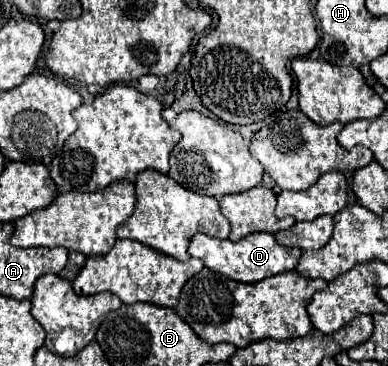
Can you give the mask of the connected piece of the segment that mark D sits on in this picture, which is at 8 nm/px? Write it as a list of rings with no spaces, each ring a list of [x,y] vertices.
[[[204,233],[194,235],[188,247],[188,253],[192,257],[198,257],[200,261],[204,261],[204,265],[220,275],[226,275],[234,281],[240,283],[256,283],[262,281],[266,277],[284,273],[284,271],[292,271],[302,255],[300,249],[296,247],[282,247],[278,245],[278,241],[274,239],[272,233],[250,233],[248,237],[244,237],[242,241],[230,241],[230,239],[214,239],[208,237]]]

